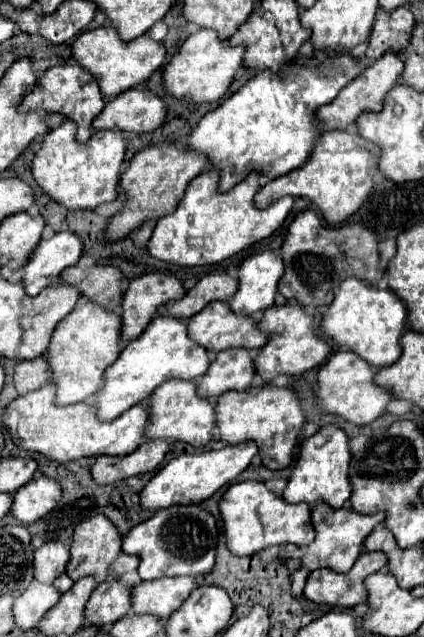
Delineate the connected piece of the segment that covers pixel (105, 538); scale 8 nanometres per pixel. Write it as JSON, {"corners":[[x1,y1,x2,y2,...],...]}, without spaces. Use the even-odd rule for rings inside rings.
{"corners":[[90,517,88,521,82,521,74,529,74,537,72,537,72,545,70,545,70,559,66,565,66,575,72,581,78,581,78,579,90,575,96,579,96,583,102,583,108,577,120,579,124,573,128,573,136,567,138,567,138,557,126,555,122,551,122,537,120,537,118,529,114,529,114,525,106,517]]}

